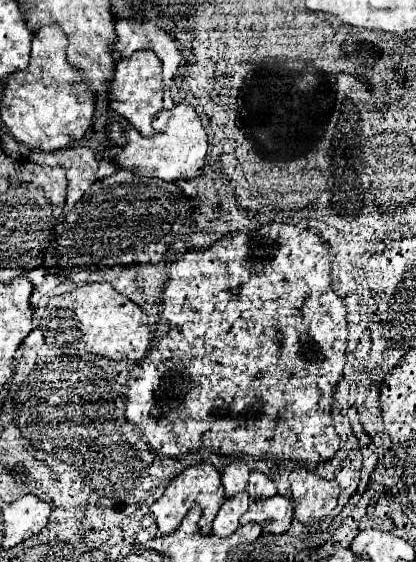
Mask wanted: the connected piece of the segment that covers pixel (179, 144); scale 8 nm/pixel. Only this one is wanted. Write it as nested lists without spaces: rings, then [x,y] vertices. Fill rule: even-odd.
[[[174,105],[171,109],[164,109],[153,119],[154,135],[144,137],[132,125],[126,123],[126,147],[124,145],[110,145],[106,157],[116,161],[120,169],[128,169],[136,175],[144,177],[158,177],[164,181],[174,179],[194,179],[204,173],[204,159],[208,153],[208,137],[206,131],[196,117],[196,111],[186,105]]]

